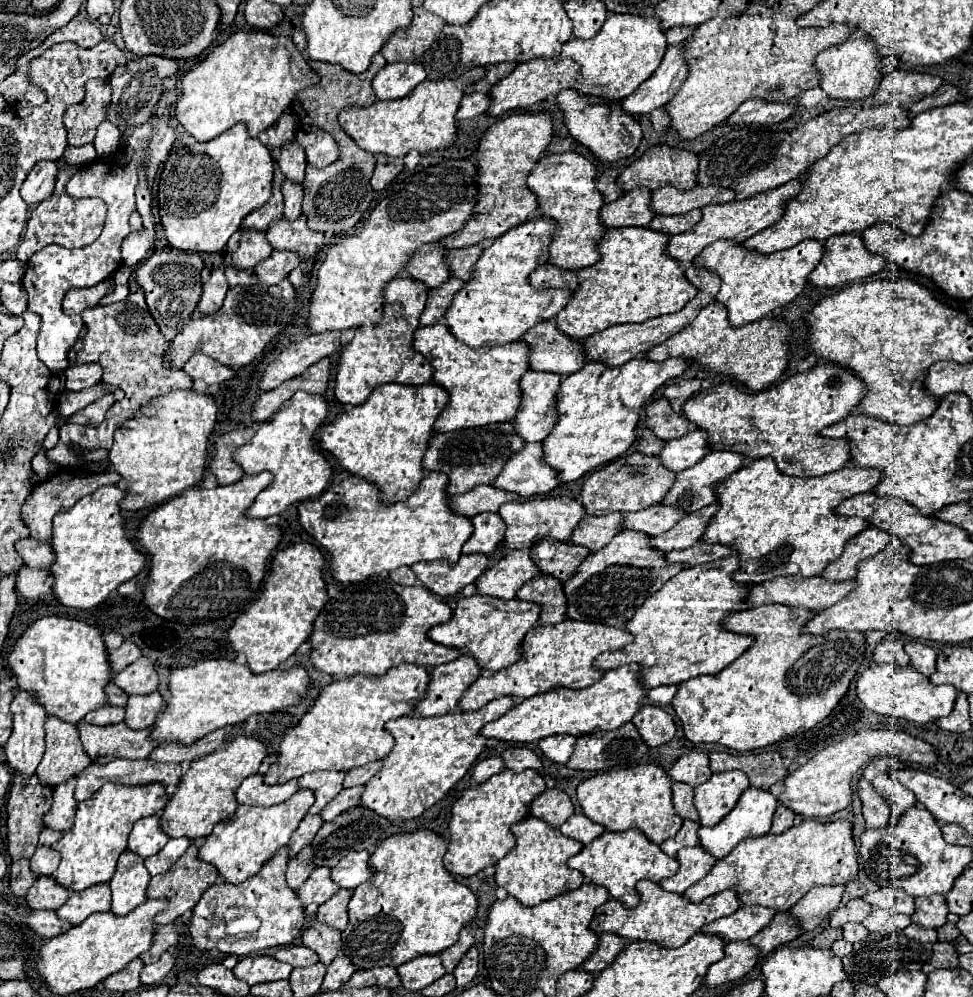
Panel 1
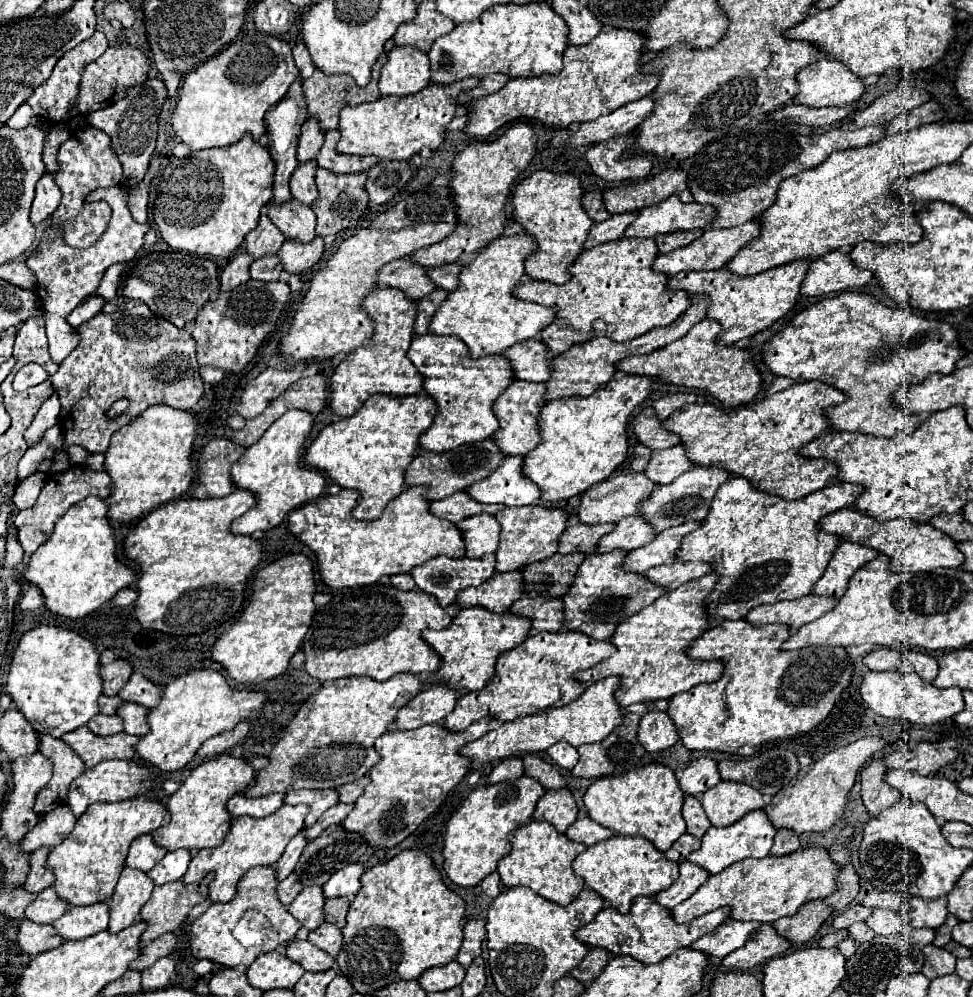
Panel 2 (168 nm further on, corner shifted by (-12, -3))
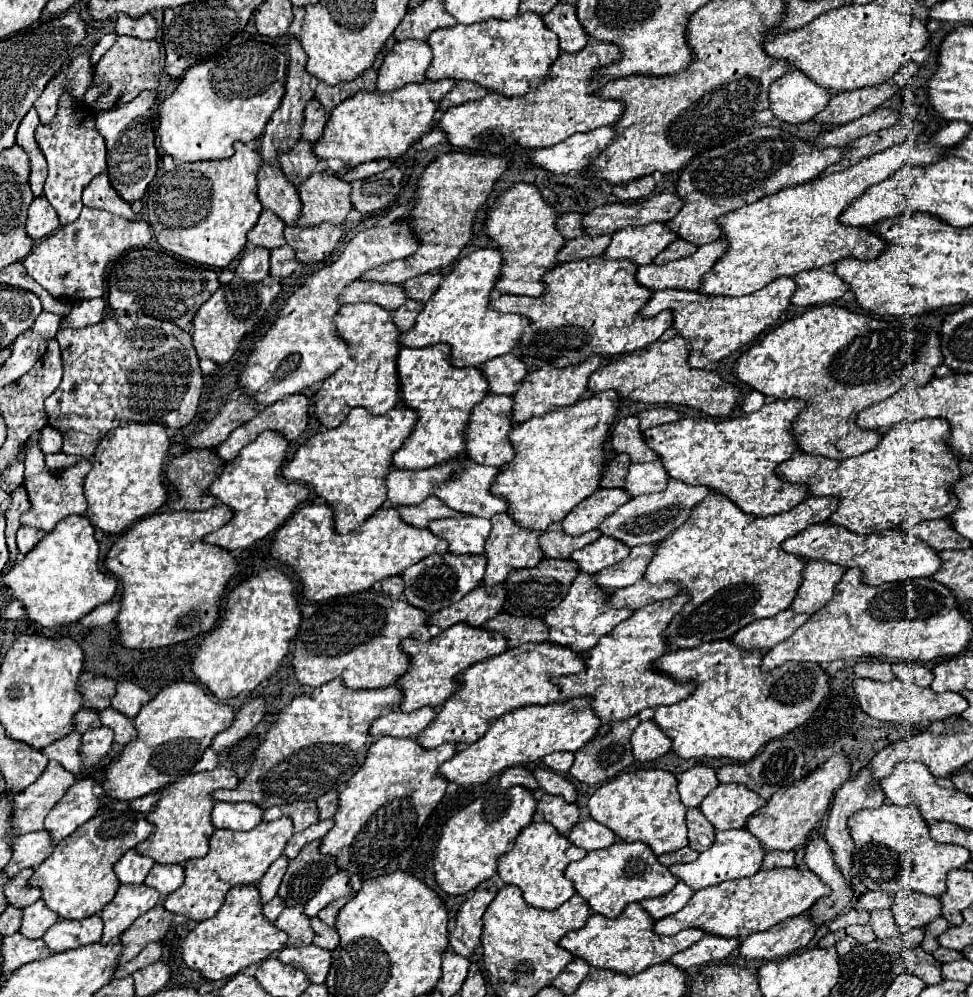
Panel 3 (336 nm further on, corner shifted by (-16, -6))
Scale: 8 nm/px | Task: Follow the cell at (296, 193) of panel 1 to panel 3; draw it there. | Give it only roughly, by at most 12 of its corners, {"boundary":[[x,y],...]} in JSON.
{"boundary":[[302,139],[280,155],[282,171],[296,187],[312,175],[318,159]]}

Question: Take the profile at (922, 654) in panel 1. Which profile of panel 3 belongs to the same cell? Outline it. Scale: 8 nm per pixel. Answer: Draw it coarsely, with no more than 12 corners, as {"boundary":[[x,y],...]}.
{"boundary":[[900,661],[892,665],[898,679],[930,687],[930,667]]}

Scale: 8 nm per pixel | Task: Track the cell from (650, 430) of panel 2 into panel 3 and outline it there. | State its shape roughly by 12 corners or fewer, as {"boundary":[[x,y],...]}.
{"boundary":[[622,417],[610,433],[614,451],[632,463],[658,459],[638,417]]}

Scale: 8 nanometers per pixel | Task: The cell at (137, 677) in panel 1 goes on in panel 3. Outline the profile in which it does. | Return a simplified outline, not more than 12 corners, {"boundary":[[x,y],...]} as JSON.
{"boundary":[[130,681],[118,683],[110,707],[134,719],[150,699]]}

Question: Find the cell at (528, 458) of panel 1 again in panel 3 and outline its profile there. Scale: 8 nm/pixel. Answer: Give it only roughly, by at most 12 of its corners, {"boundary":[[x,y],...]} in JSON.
{"boundary":[[470,463],[436,491],[448,507],[490,519],[510,507],[490,491],[498,467]]}

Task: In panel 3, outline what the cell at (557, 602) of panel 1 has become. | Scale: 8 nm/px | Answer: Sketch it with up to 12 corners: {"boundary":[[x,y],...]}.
{"boundary":[[500,613],[484,629],[500,631],[510,647],[542,643],[542,617]]}

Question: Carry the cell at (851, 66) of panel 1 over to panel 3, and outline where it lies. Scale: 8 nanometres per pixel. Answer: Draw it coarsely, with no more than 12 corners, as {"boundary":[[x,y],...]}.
{"boundary":[[804,71],[770,87],[772,111],[804,123],[826,109],[828,87]]}

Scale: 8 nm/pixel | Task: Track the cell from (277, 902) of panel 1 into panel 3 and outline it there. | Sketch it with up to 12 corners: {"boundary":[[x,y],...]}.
{"boundary":[[236,885],[182,951],[210,981],[286,947],[256,885]]}

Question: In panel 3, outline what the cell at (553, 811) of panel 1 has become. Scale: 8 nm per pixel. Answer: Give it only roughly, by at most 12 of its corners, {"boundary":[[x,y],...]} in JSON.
{"boundary":[[548,793],[538,799],[534,821],[552,823],[562,835],[578,823],[574,803]]}

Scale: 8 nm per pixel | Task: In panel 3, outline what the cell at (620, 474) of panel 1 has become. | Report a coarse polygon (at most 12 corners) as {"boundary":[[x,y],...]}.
{"boundary":[[598,489],[562,521],[570,535],[598,529],[632,497]]}

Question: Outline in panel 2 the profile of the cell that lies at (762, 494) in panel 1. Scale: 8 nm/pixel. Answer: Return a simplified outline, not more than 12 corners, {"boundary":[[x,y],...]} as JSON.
{"boundary":[[732,476],[676,562],[718,574],[708,628],[806,596],[860,484],[790,502]]}

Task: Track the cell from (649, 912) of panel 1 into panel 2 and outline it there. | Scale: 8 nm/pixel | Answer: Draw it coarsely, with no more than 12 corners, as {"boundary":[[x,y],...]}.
{"boundary":[[652,896],[628,914],[604,908],[576,938],[656,964],[730,916],[726,906],[676,924]]}

